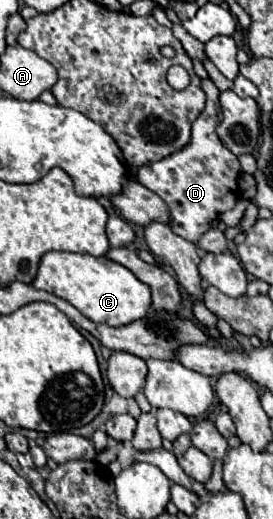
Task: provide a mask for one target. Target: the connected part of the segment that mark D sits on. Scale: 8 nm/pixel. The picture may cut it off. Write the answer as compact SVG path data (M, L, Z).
M203 79L203 91L207 93L207 105L193 123L191 143L181 151L139 167L137 179L147 189L157 193L171 209L171 229L191 241L197 243L199 237L213 227L219 215L227 209L233 209L237 203L237 179L241 173L239 159L219 141L215 127L219 123L217 109L219 109L219 89L211 79Z

